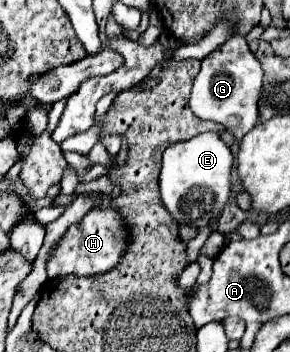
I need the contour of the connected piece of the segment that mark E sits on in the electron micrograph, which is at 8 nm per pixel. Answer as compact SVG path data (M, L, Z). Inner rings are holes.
M206 131L188 141L178 141L170 145L164 151L164 163L160 171L162 203L178 223L206 227L210 219L218 217L230 201L232 167L234 167L232 151L218 137L216 131L210 131L210 133Z

